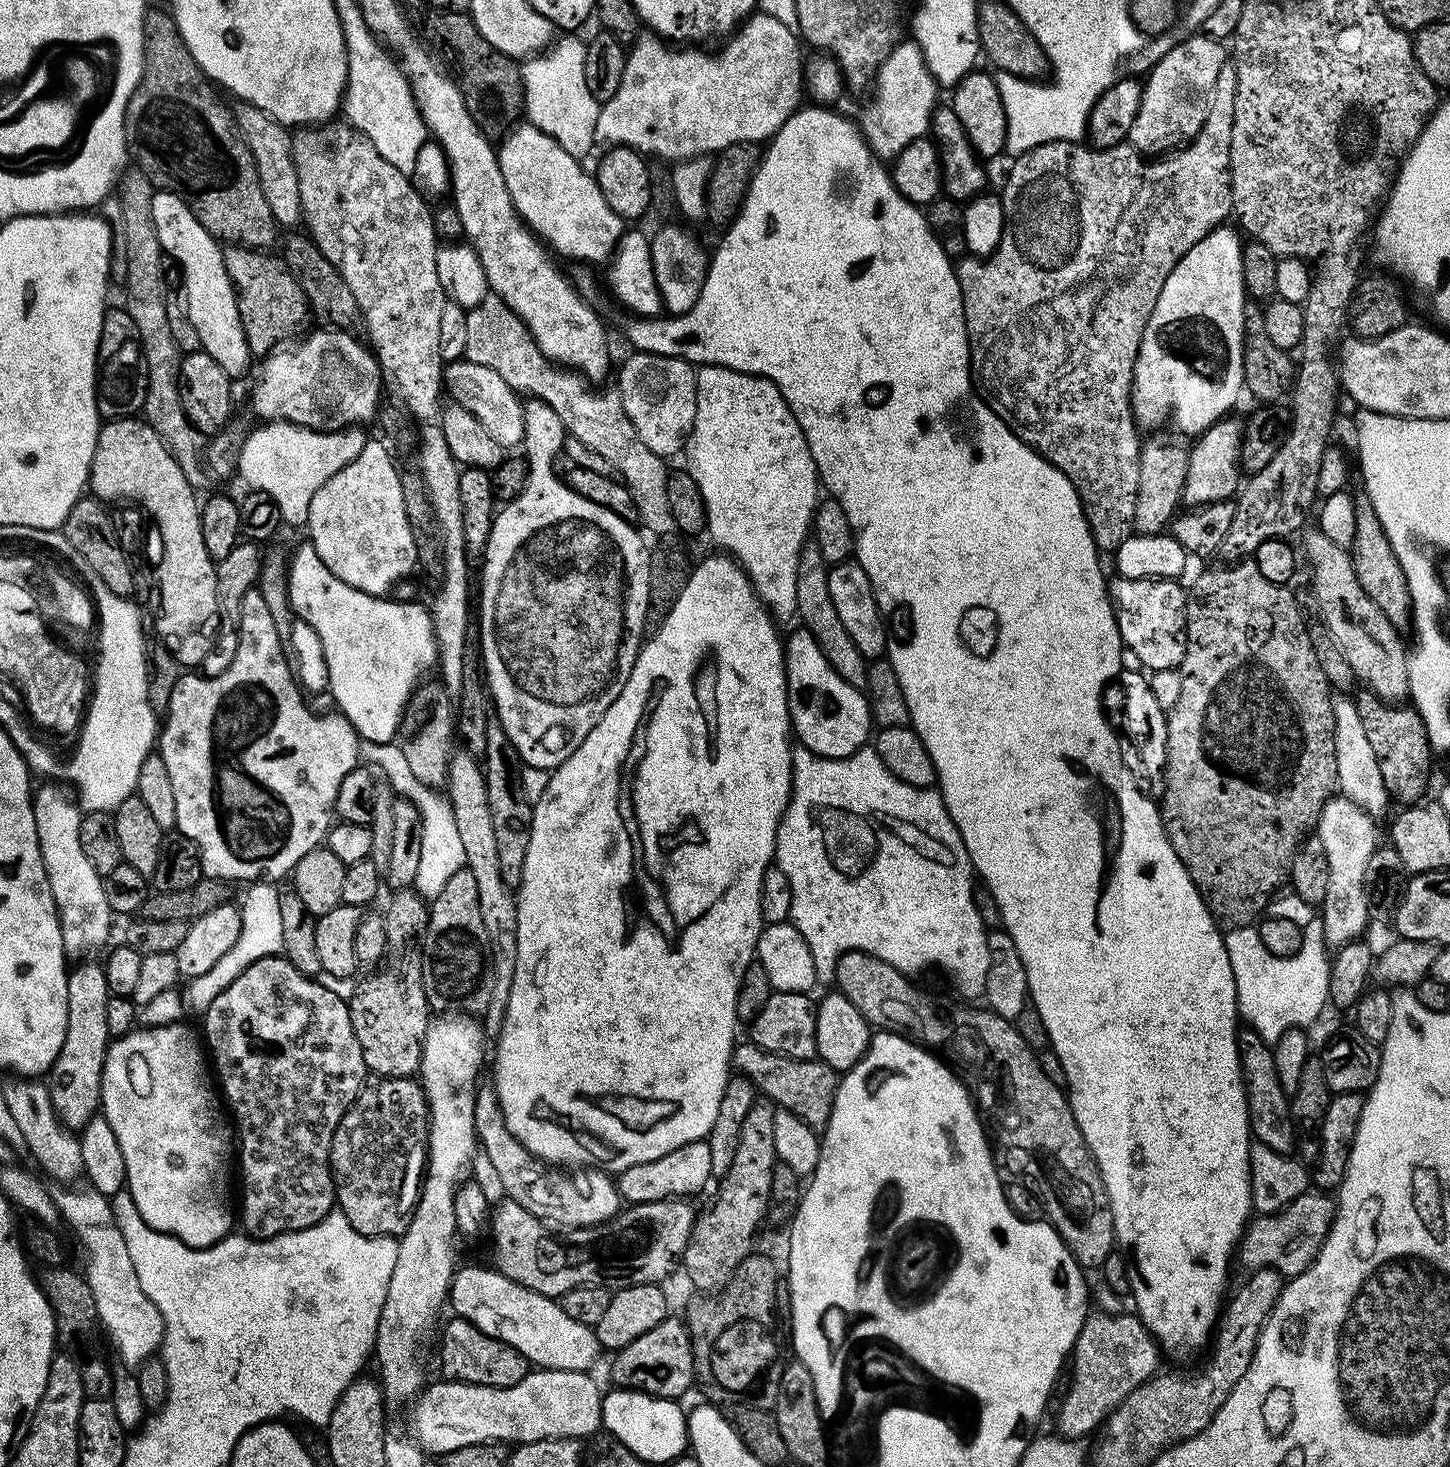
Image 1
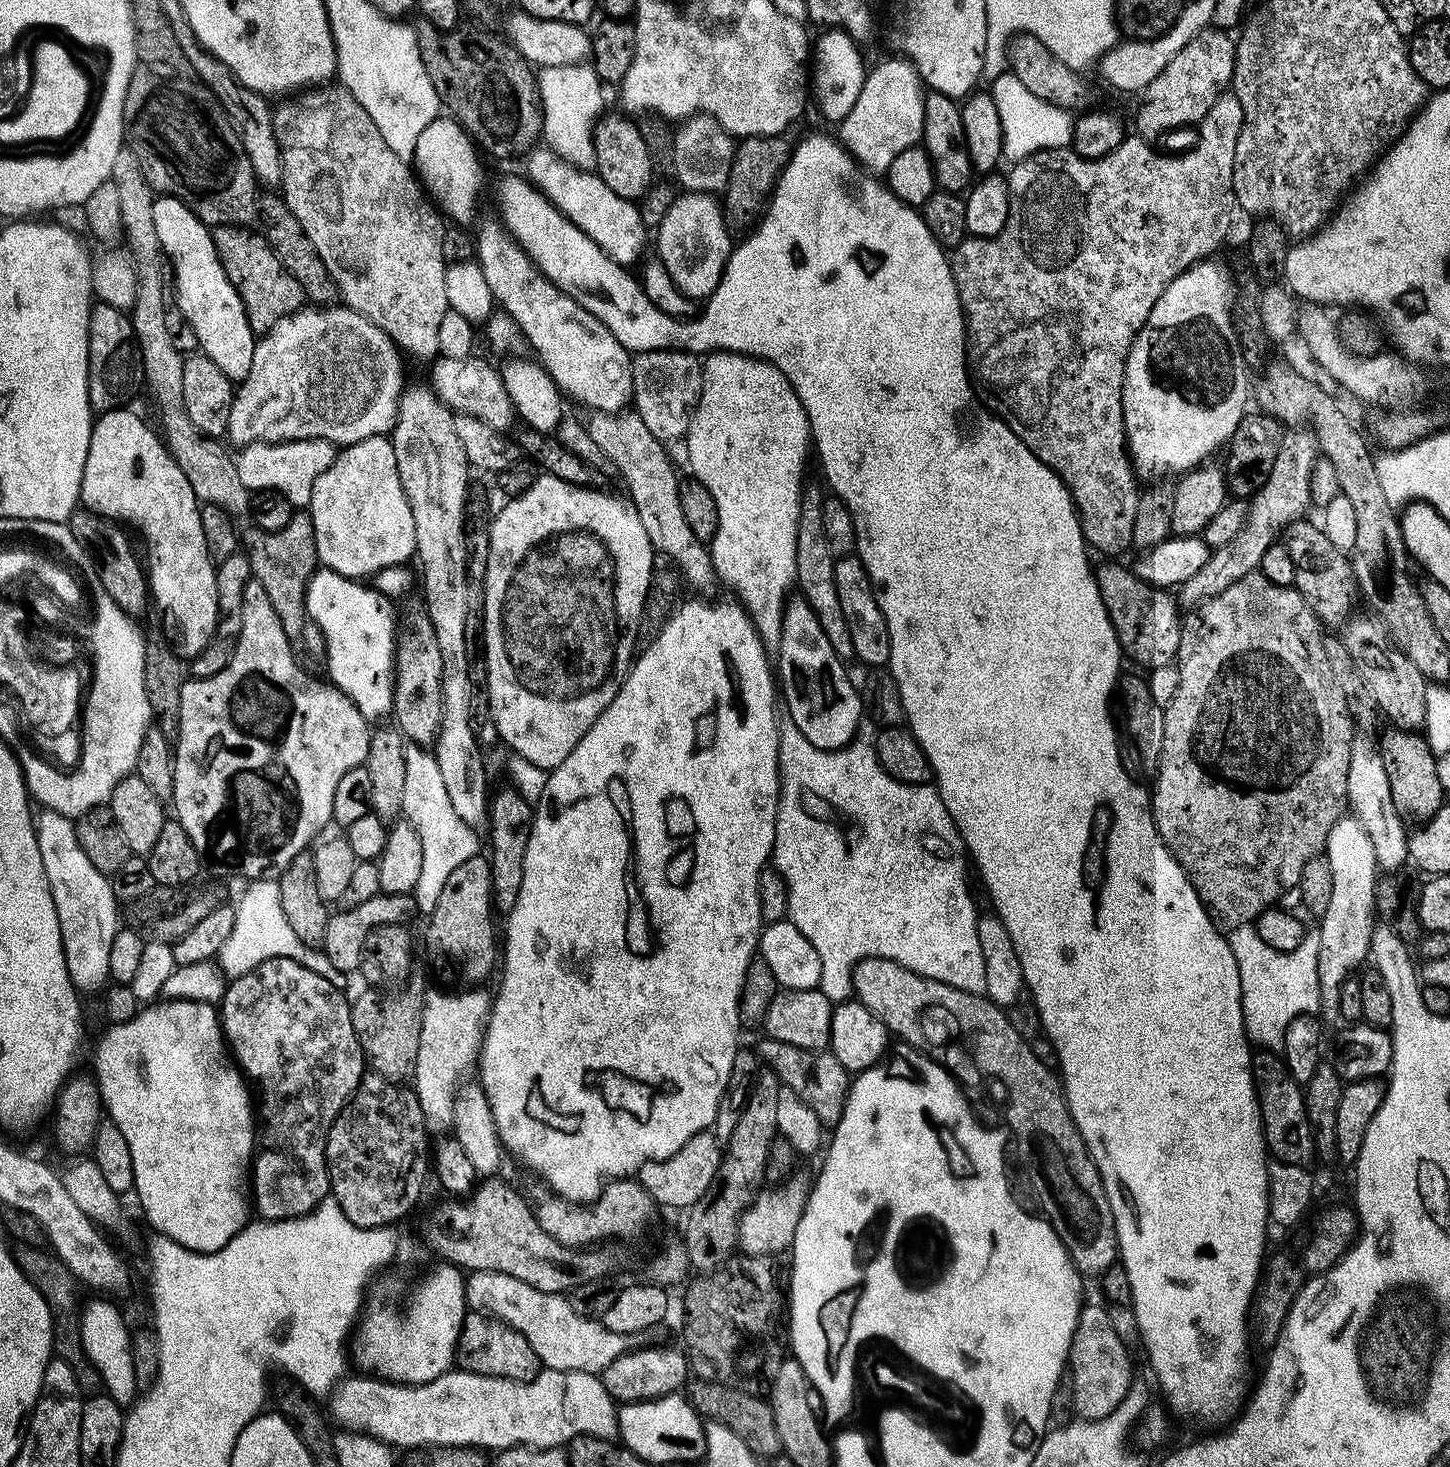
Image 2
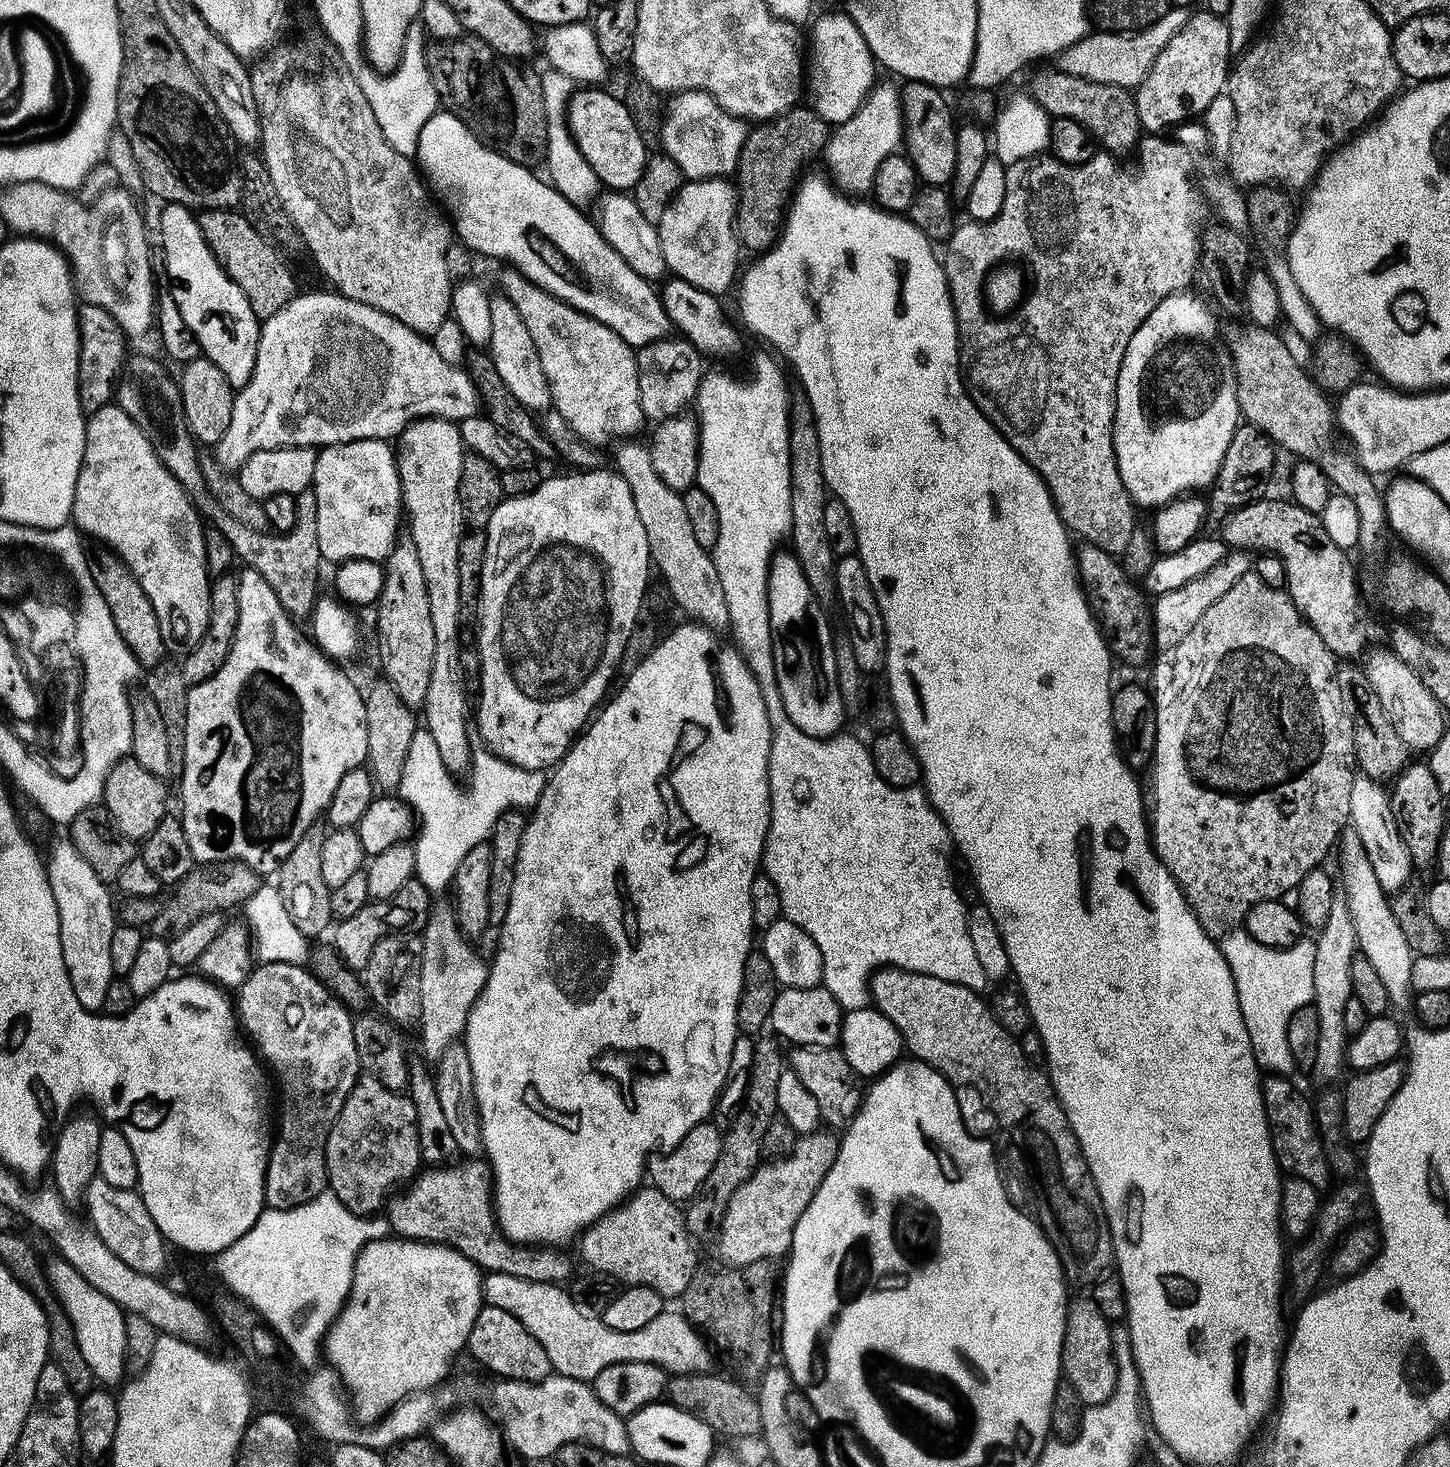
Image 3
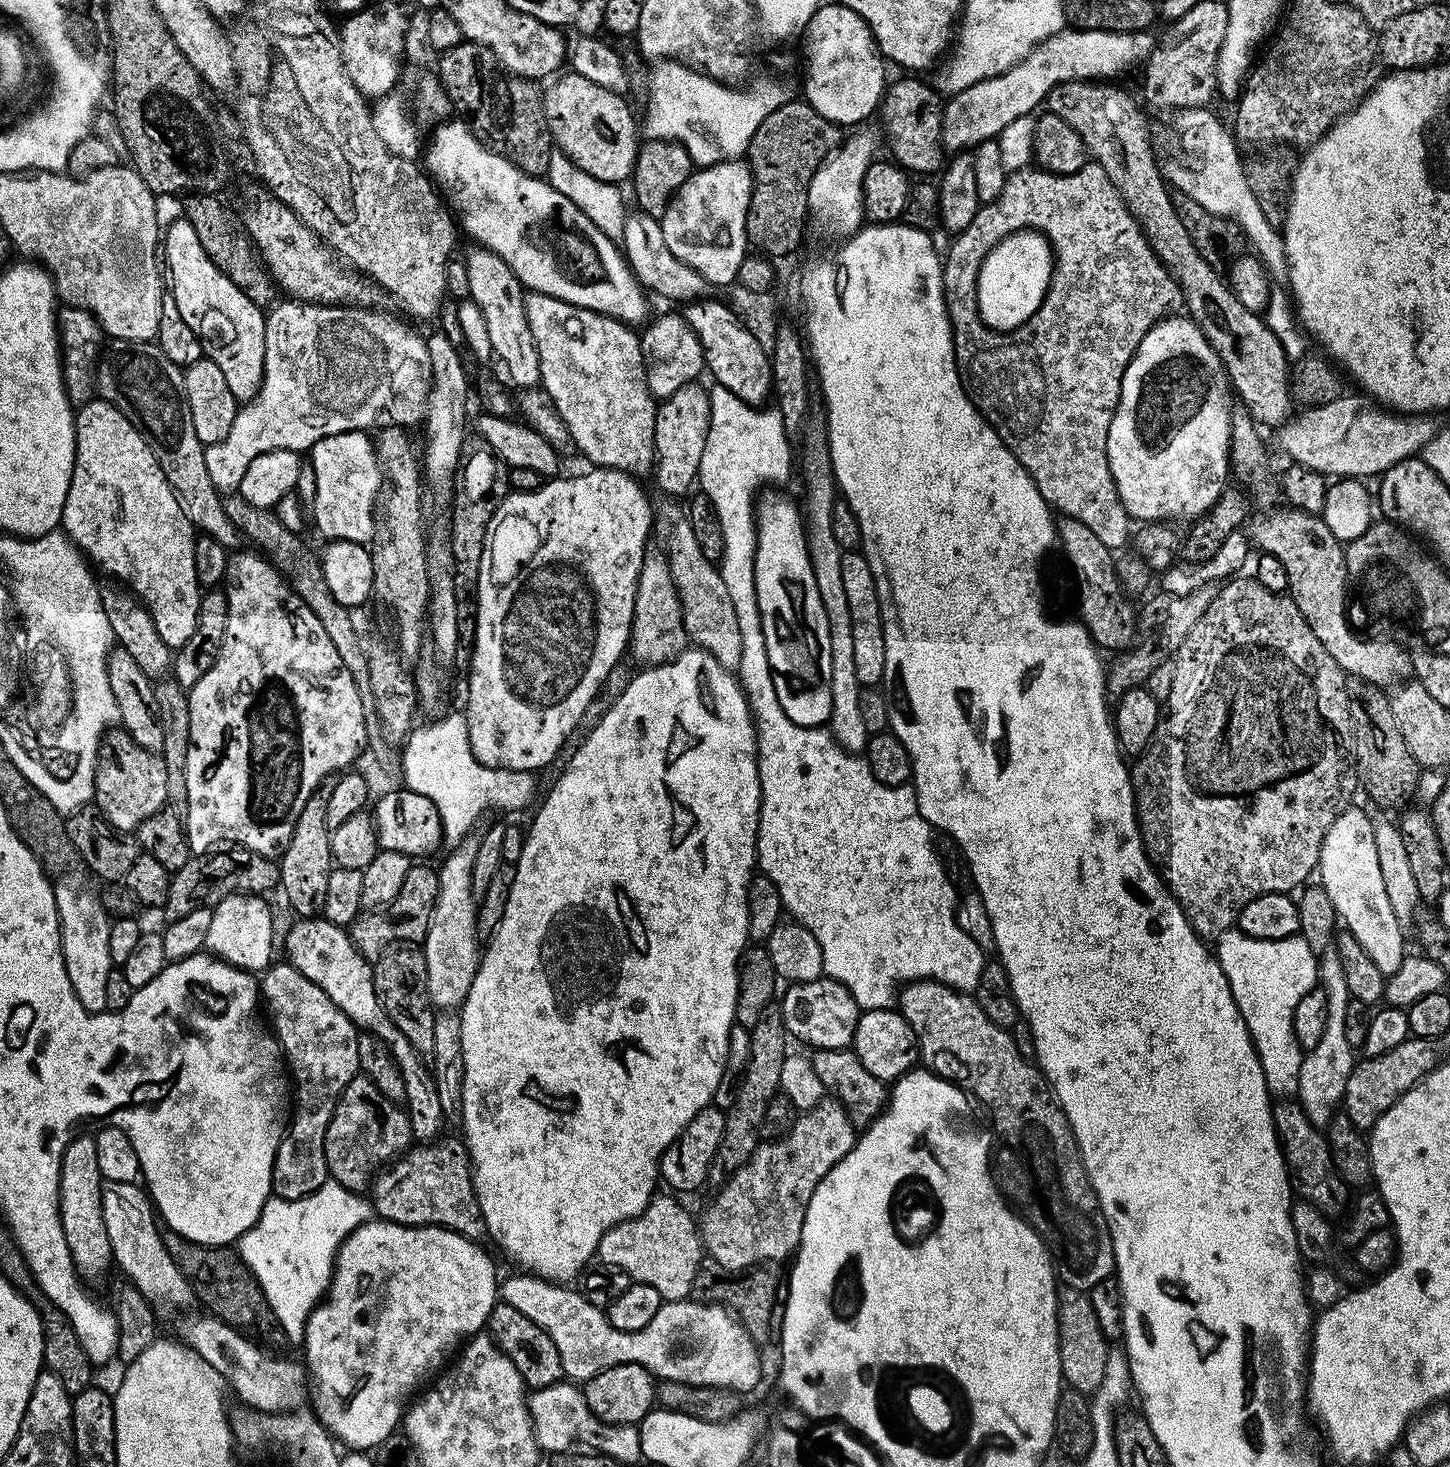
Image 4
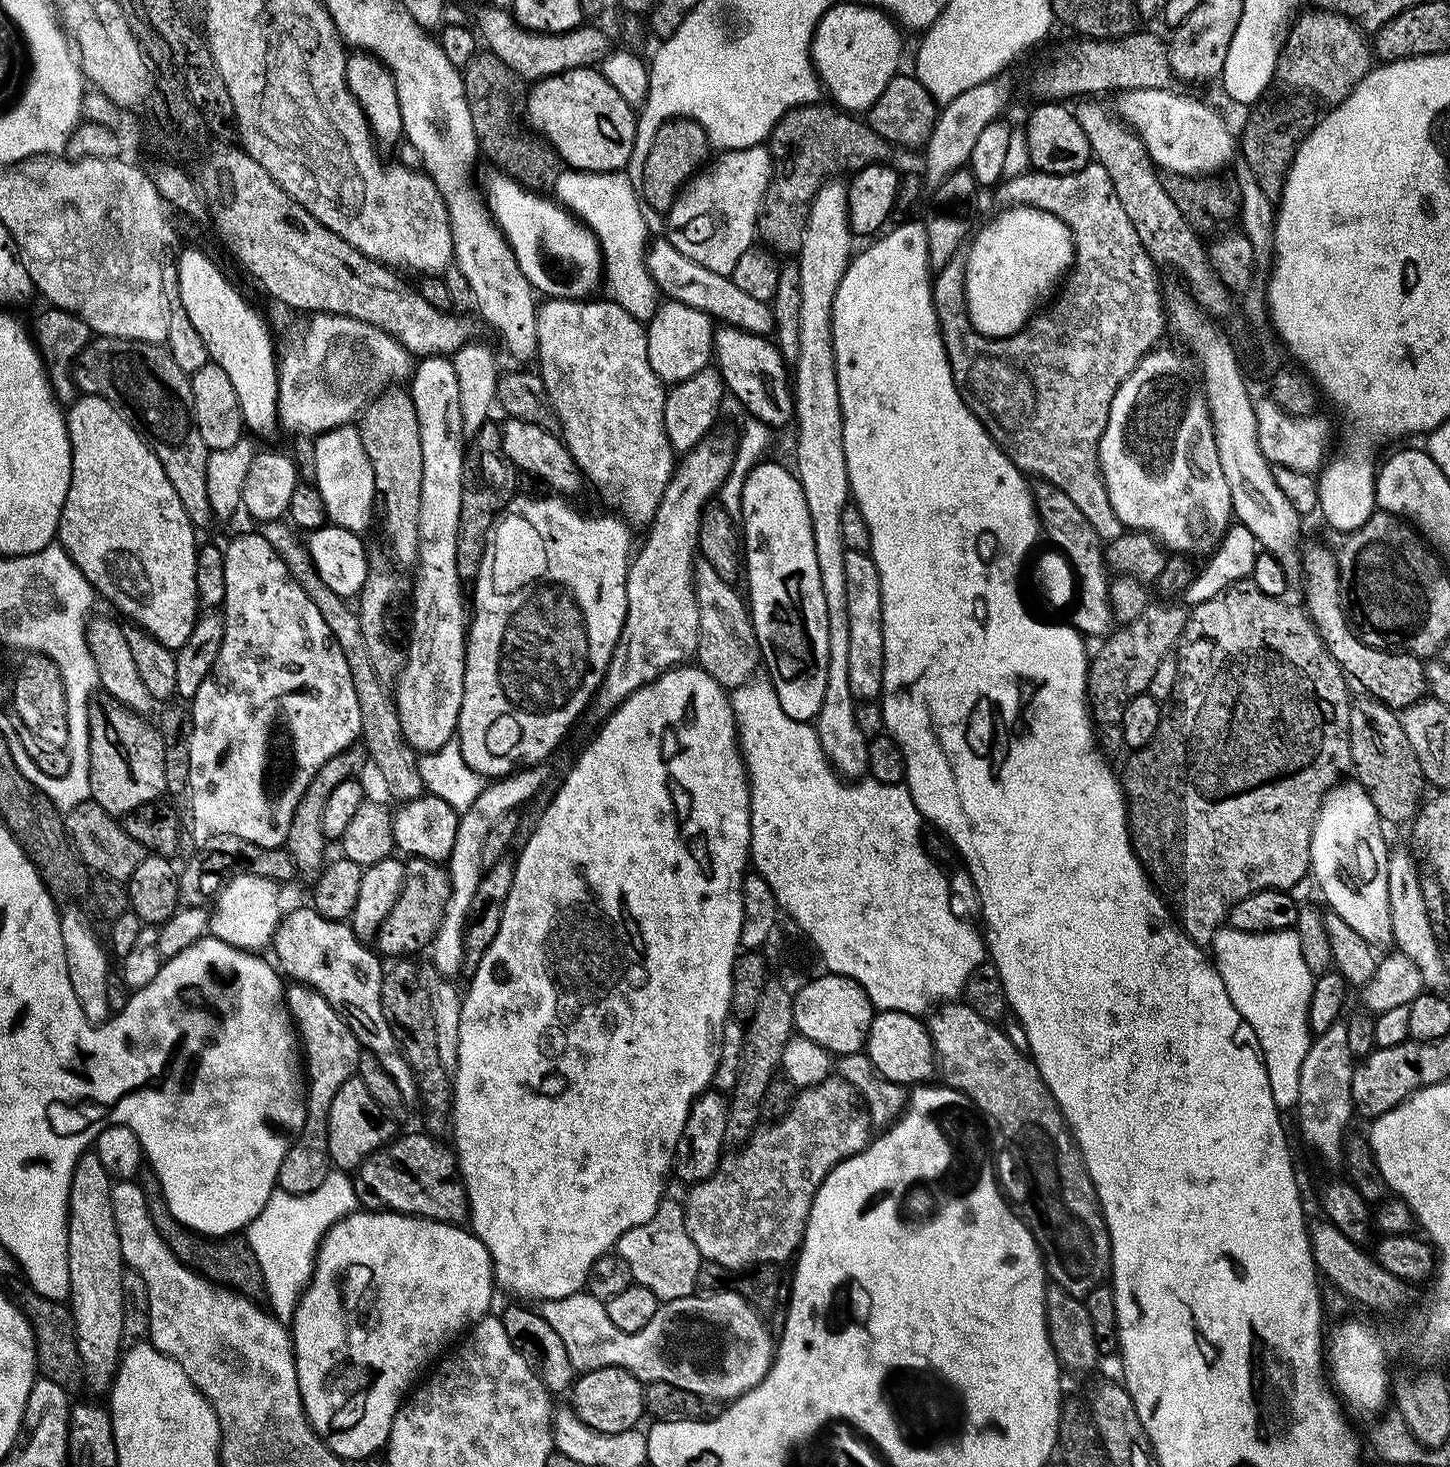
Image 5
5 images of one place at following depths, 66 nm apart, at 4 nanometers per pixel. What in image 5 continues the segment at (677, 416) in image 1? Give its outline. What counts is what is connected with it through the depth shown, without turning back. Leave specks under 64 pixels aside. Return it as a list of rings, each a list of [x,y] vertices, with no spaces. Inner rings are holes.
[[[665,299],[657,307],[652,319],[647,321],[646,358],[650,358],[650,370],[658,374],[665,385],[673,386],[709,367],[714,356],[712,338],[714,320],[707,312],[688,306],[677,300]]]

